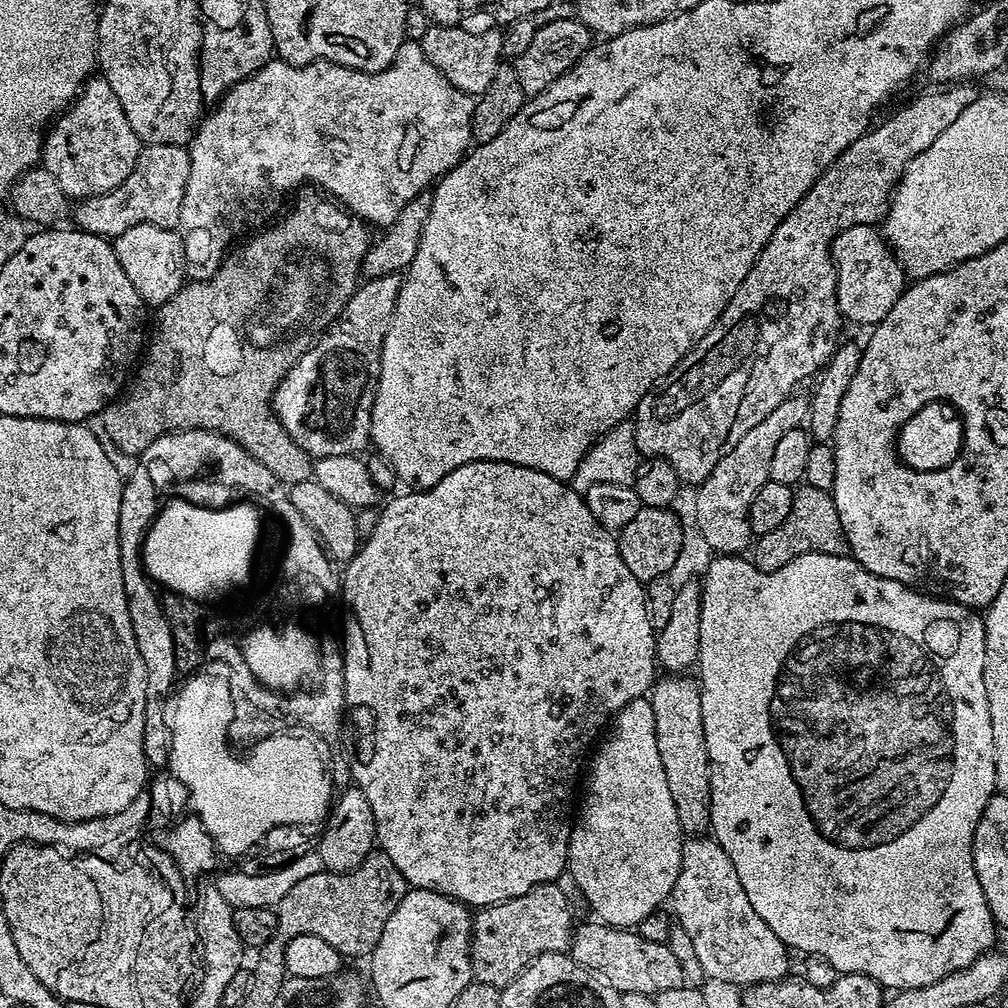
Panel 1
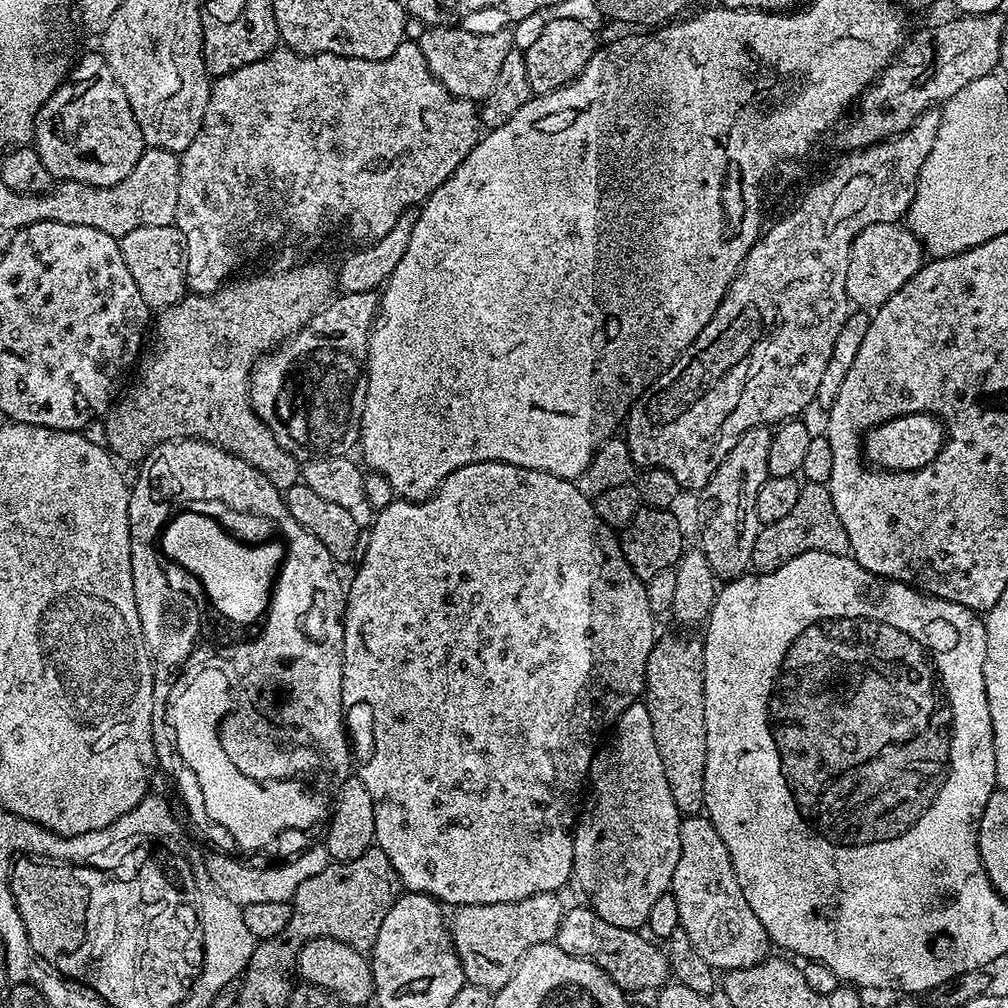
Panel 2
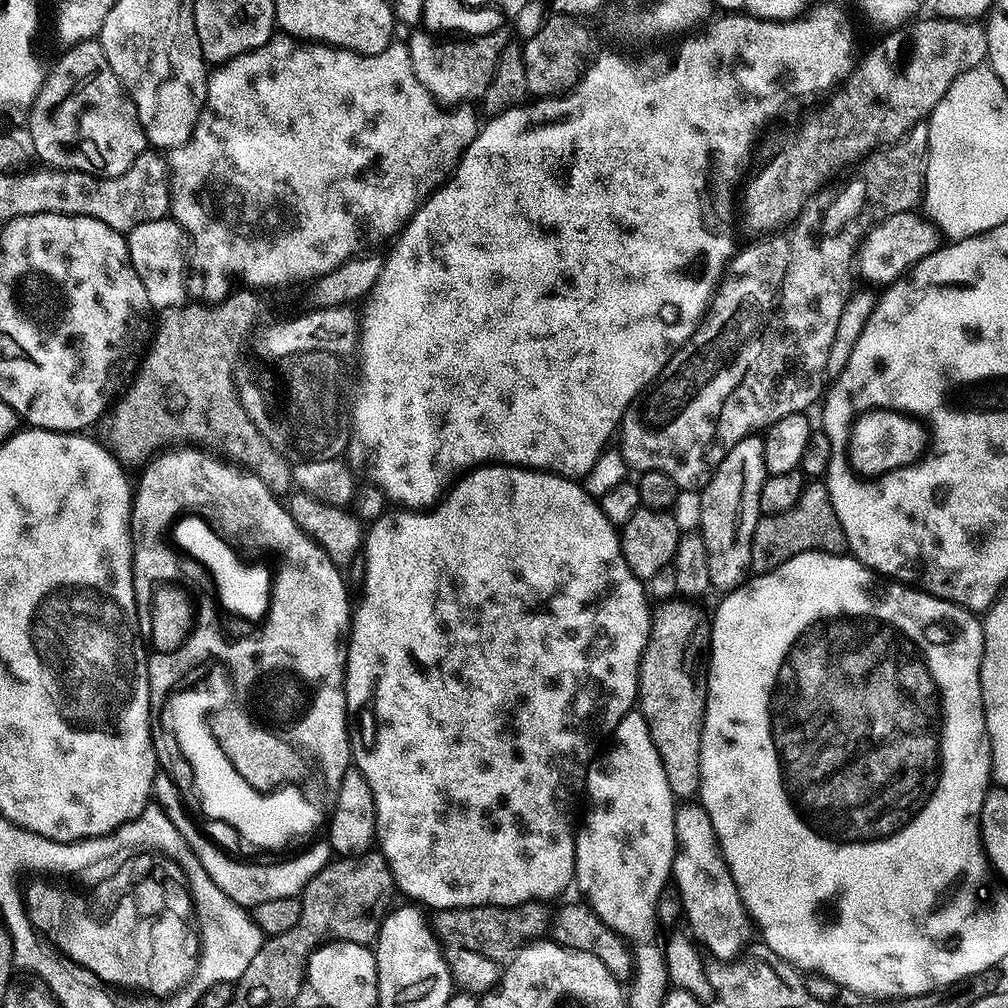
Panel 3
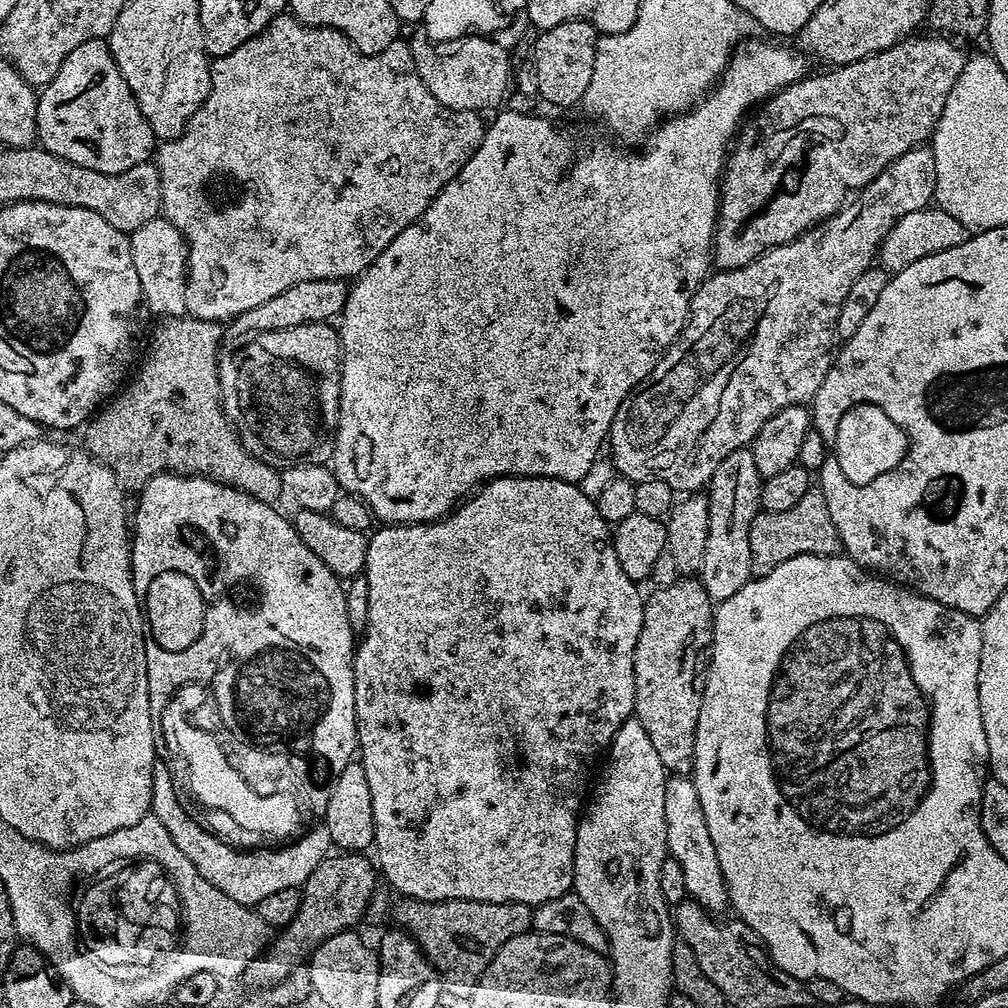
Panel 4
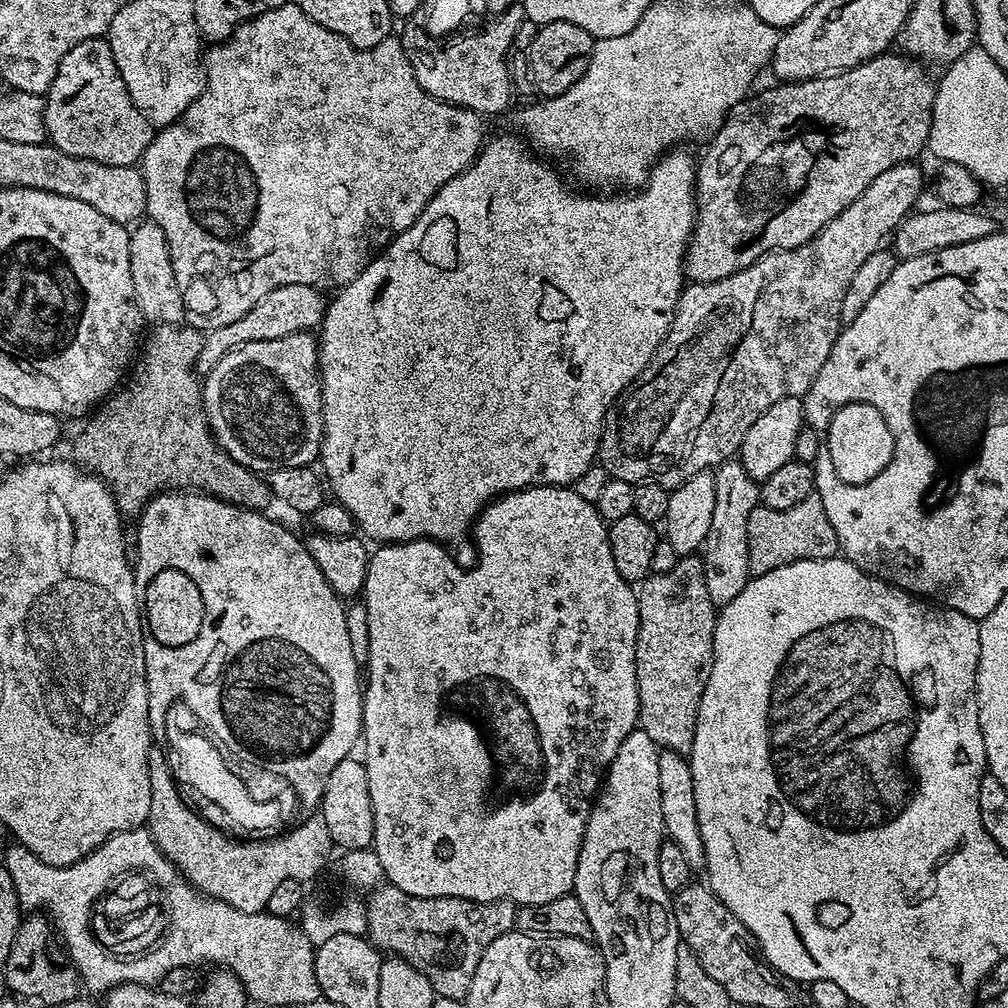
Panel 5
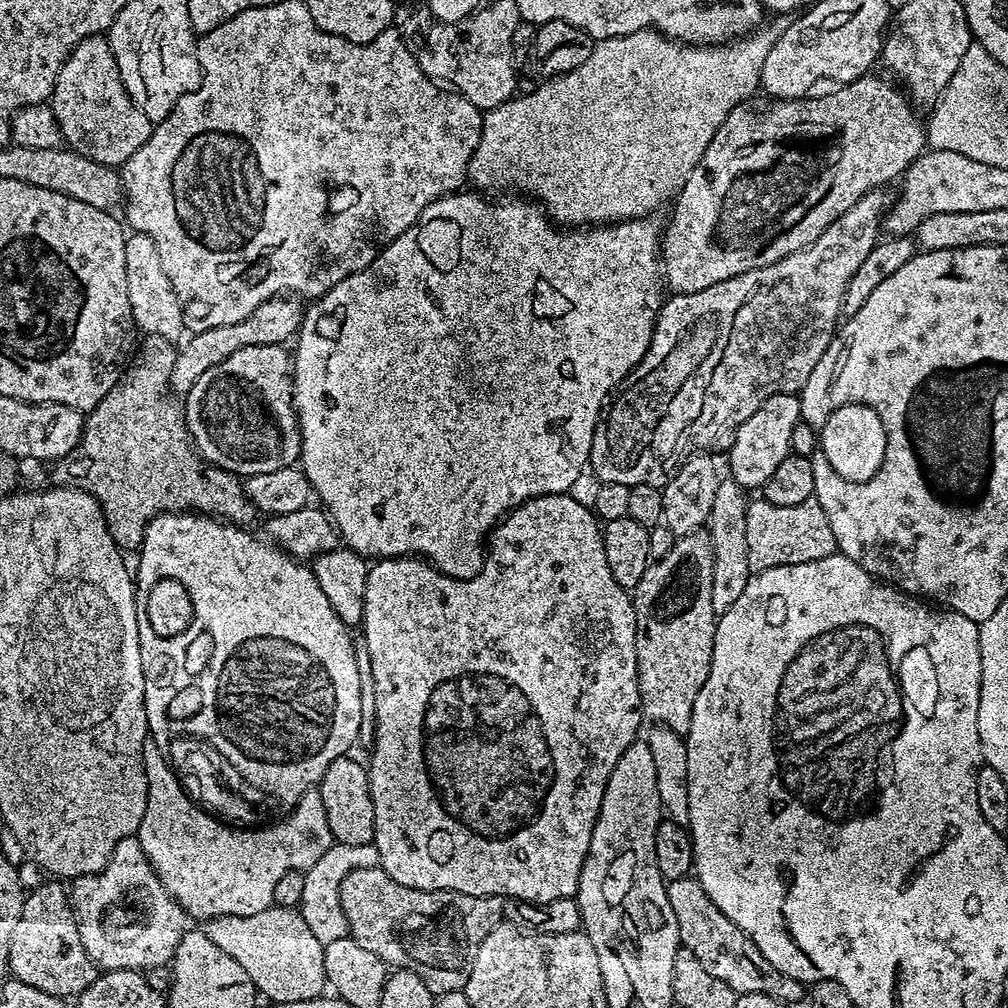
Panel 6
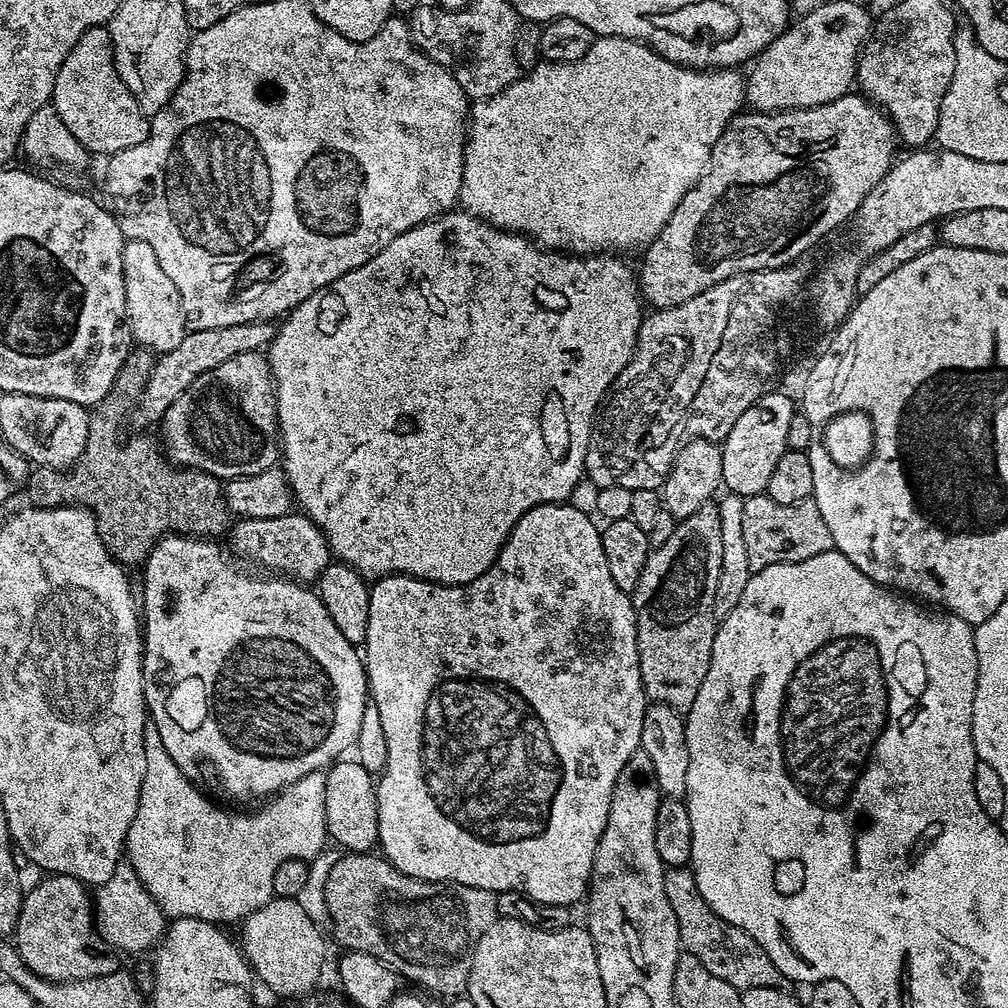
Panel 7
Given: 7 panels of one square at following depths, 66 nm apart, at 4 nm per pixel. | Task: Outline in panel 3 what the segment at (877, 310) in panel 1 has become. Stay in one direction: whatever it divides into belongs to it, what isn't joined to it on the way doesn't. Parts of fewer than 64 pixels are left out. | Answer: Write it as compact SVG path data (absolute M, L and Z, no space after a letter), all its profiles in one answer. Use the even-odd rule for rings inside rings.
M919 211L903 212L888 216L880 224L874 225L864 237L858 249L858 272L871 285L887 286L900 279L922 258L935 252L942 244L942 233L927 215L919 216Z

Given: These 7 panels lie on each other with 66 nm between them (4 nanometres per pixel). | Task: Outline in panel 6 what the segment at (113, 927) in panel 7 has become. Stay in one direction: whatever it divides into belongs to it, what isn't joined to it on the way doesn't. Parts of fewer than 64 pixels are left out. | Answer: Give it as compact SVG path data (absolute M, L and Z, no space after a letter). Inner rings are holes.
M127 836L114 846L114 854L110 854L110 862L98 874L93 876L77 876L71 881L68 893L72 904L72 913L79 930L79 940L87 952L87 956L103 971L114 969L134 969L149 972L152 968L169 965L184 934L189 931L190 917L185 914L171 894L162 886L158 874L150 866L146 854L140 849L136 836ZM119 900L133 900L138 907L144 908L144 914L136 921L124 925L120 930L112 930L106 924L105 916L108 908L115 906Z

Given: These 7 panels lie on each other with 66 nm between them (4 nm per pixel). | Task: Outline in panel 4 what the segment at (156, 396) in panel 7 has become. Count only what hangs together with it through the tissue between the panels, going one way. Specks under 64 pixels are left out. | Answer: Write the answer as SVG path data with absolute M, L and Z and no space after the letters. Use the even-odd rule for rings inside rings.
M311 280L310 282L298 282L294 286L290 286L286 290L282 290L282 294L278 294L274 298L270 298L270 302L262 302L258 306L254 306L250 310L246 310L241 316L237 316L235 320L227 325L226 332L232 336L244 336L240 338L248 338L253 334L262 332L273 332L274 330L290 330L290 326L302 326L303 324L323 324L332 322L339 317L344 311L344 303L348 297L349 285L343 280Z

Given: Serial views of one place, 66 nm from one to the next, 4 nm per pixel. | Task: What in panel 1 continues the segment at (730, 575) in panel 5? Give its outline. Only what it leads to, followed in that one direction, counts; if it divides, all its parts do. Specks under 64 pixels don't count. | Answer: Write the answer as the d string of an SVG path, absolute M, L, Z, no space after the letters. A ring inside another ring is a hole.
M794 394L778 410L766 414L754 430L742 437L742 442L710 470L710 478L706 478L695 489L696 492L696 528L700 536L713 548L713 553L721 556L734 556L749 551L753 543L752 527L750 526L750 502L754 502L754 494L762 490L769 479L770 461L782 434L791 428L799 428L805 423L808 414L809 397Z

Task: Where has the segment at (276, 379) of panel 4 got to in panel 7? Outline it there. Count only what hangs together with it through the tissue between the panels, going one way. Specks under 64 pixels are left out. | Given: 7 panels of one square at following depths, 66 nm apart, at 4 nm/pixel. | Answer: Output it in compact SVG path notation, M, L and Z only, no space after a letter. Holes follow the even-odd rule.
M260 352L238 354L222 362L222 366L214 366L214 370L206 370L206 374L194 378L188 389L178 394L178 398L174 398L172 405L164 411L159 428L164 435L162 448L167 459L184 470L205 472L221 482L227 482L239 476L269 472L277 467L281 450L276 423L276 397L265 357Z

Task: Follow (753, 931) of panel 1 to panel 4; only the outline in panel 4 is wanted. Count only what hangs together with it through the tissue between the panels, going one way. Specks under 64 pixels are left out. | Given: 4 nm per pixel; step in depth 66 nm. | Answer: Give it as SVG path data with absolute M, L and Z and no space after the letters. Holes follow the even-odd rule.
M673 775L669 777L665 793L666 838L669 855L682 866L686 879L687 895L699 902L713 914L729 905L728 892L721 866L718 863L711 841L710 830L706 830L706 814L698 799L697 786L691 777Z

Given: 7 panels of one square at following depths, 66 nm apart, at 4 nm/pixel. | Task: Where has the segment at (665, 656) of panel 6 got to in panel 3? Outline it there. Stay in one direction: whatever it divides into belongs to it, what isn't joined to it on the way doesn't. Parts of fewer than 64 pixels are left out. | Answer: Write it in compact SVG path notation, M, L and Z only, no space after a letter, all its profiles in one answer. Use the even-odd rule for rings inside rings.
M688 598L657 603L646 650L640 655L638 710L650 726L650 738L654 738L676 798L692 798L700 791L702 726L708 697L708 678L701 664L710 644L710 616L696 604Z

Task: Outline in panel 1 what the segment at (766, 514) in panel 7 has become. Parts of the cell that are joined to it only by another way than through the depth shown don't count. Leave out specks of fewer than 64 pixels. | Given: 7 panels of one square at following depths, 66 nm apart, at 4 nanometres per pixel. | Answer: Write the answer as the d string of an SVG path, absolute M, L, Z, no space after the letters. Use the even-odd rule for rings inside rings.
M801 483L792 493L794 506L790 514L770 534L755 537L750 559L763 572L773 572L786 562L794 562L802 554L830 554L831 556L849 555L846 530L842 530L842 518L838 518L838 506L834 506L831 492L818 490L818 486Z

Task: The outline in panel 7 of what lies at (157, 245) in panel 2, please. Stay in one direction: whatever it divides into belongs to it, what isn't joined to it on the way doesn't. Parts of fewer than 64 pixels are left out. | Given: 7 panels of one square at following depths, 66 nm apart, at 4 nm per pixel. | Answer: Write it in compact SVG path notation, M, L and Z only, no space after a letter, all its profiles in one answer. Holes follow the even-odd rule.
M125 240L122 250L124 285L126 286L126 314L133 341L141 349L163 354L174 350L186 334L184 303L180 301L178 286L170 282L166 270L158 266L154 248L141 240Z

